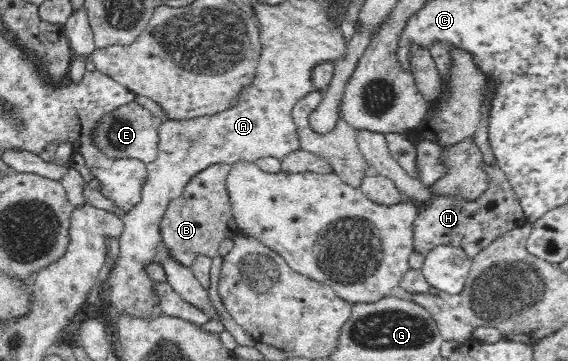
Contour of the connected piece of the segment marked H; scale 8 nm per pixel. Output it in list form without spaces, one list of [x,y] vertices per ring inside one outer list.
[[[497,162],[483,163],[482,169],[489,184],[485,192],[476,199],[467,201],[463,197],[459,199],[451,195],[433,195],[430,205],[420,209],[413,222],[413,250],[425,256],[436,246],[451,245],[461,247],[472,258],[495,238],[527,223],[519,197]]]

